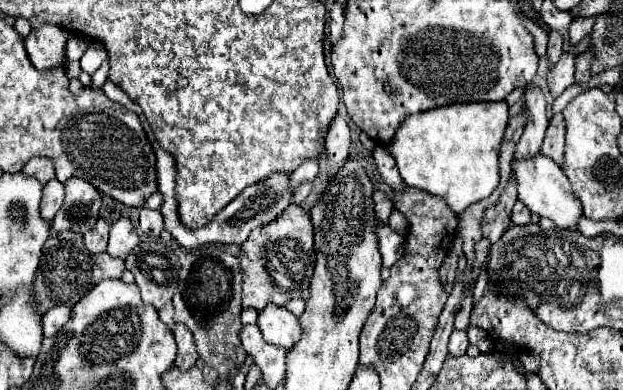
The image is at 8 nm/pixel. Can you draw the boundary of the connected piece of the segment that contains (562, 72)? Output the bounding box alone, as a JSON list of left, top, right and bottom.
[547,54,575,98]

